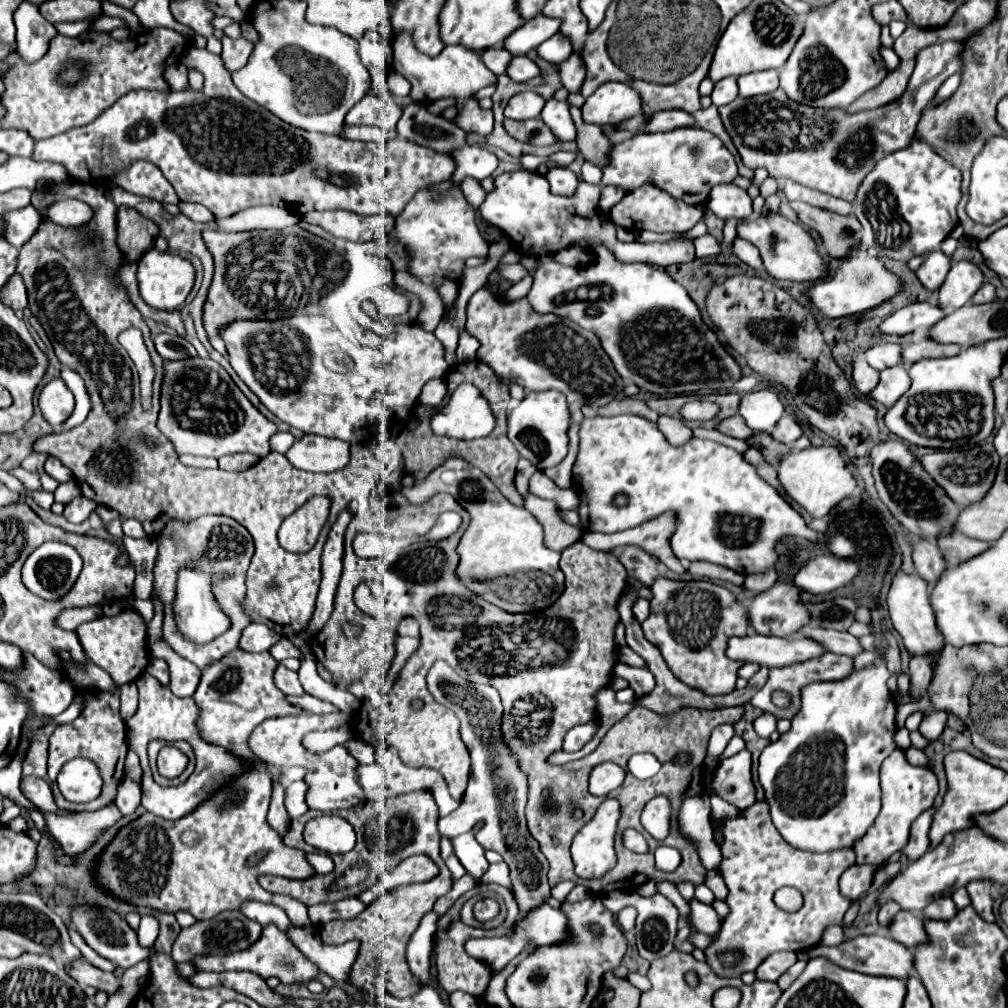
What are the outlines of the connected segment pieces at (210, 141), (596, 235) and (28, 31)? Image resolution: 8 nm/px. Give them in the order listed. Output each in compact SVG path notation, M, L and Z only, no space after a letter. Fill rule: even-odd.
M187 47L180 62L204 75L204 87L200 91L132 91L120 97L92 123L70 129L52 139L36 141L32 159L62 163L68 169L68 175L78 183L100 181L100 177L112 175L116 169L128 165L128 161L144 159L162 171L178 197L198 199L198 203L208 207L214 217L228 217L254 205L290 207L298 215L324 209L348 209L360 215L398 215L418 189L452 179L456 169L452 157L440 157L440 153L432 153L432 149L420 149L420 145L412 145L398 137L380 145L346 141L338 135L308 133L286 125L262 105L248 101L248 97L232 85L230 71L226 71L220 55L214 55L206 48Z
M518 169L510 173L502 173L494 179L492 193L486 195L480 205L480 215L496 225L512 243L512 249L520 257L546 257L554 255L566 247L580 245L588 249L606 247L618 261L624 263L650 263L650 265L674 265L688 263L694 259L694 245L690 241L672 241L672 243L624 243L616 237L616 225L608 221L606 213L598 207L600 185L588 185L580 181L576 193L572 197L560 197L550 191L546 177Z
M22 1L20 7L14 11L14 23L16 23L16 51L24 57L24 61L34 63L38 61L46 51L56 35L56 29L52 23L48 23L36 5Z

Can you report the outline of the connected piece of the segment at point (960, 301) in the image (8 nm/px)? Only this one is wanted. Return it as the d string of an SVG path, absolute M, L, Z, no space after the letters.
M958 261L952 265L946 281L938 289L938 305L948 315L964 307L972 295L982 287L984 275L970 261Z

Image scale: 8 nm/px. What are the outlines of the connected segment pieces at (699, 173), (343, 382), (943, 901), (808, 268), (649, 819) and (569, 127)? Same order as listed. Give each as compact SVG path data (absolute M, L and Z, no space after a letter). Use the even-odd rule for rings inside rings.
M684 127L668 133L640 133L628 141L616 143L610 151L610 165L604 167L602 173L602 185L618 185L624 191L632 191L644 183L654 183L676 199L700 205L708 199L712 187L730 183L738 175L738 169L732 153L716 135L698 127Z
M294 315L278 321L236 319L220 329L220 337L226 343L232 369L280 421L304 433L338 437L350 443L378 443L393 440L400 434L418 403L424 383L434 377L444 377L450 369L434 333L424 331L416 323L382 325L382 333L364 329L362 341L354 329L340 329L324 315Z
M942 895L942 897L934 899L934 901L922 911L922 915L924 915L926 919L950 919L950 917L954 917L954 913L956 913L956 905L952 903L952 899L950 899L948 895Z
M782 215L760 217L756 221L742 221L738 227L738 237L750 241L758 247L764 267L774 279L788 279L788 281L816 281L828 275L824 261L818 255L814 239L796 223L784 219Z
M654 797L646 803L642 811L642 827L658 841L662 841L668 835L668 823L670 819L670 803L666 797Z
M546 101L540 117L552 129L552 133L560 137L560 141L576 139L576 127L570 115L570 105L566 101Z

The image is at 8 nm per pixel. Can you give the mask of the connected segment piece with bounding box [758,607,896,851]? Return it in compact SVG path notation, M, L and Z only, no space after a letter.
M870 609L872 621L868 623L876 639L876 659L864 669L854 669L848 677L840 681L820 681L802 687L800 691L800 711L792 719L790 731L780 735L776 743L770 743L758 765L758 777L770 805L774 827L780 835L796 849L804 851L834 851L842 847L852 847L852 843L862 837L880 811L880 763L896 749L894 733L894 713L896 703L886 687L890 671L886 669L884 649L886 639L882 631L880 609Z

